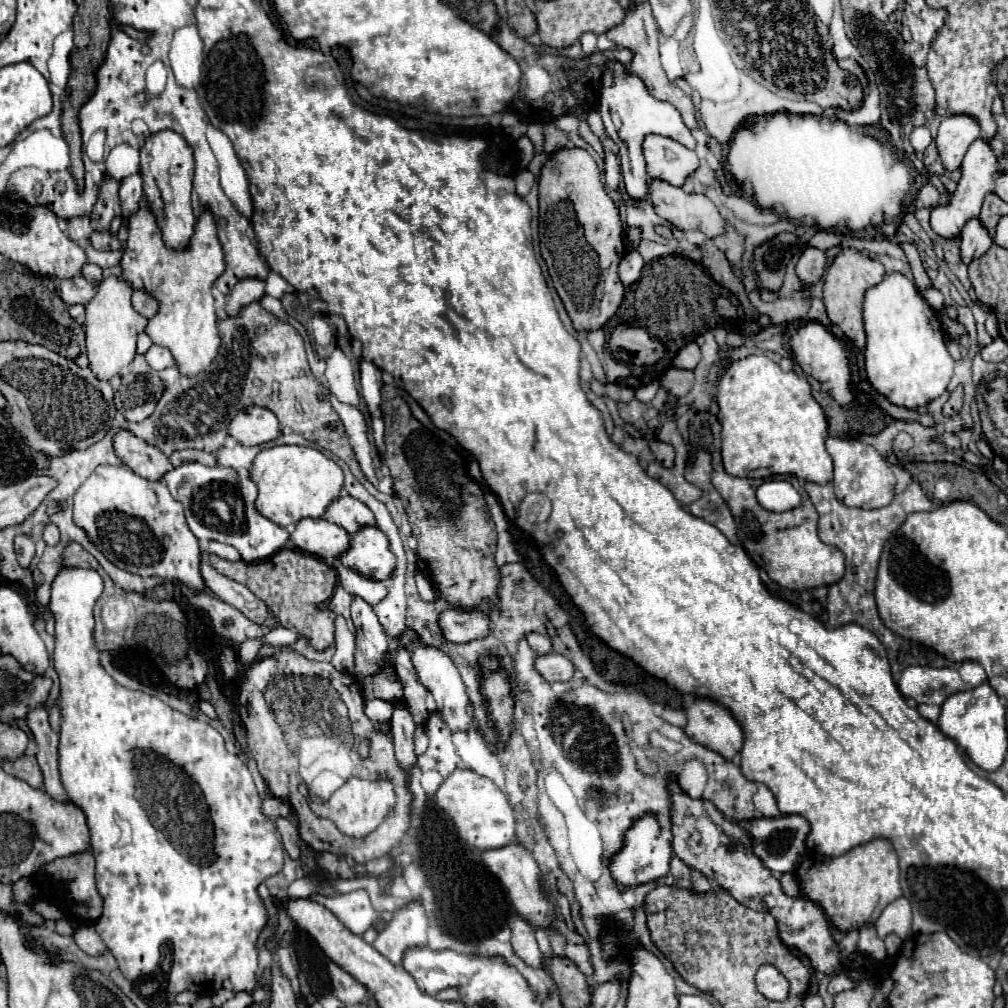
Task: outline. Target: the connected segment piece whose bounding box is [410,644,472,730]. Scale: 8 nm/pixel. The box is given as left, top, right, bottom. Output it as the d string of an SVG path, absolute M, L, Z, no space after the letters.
M420 644L418 648L414 648L410 652L410 656L412 656L412 666L414 666L414 672L416 672L418 680L420 680L420 684L432 694L432 698L436 702L436 710L446 720L446 724L450 728L468 730L472 726L472 718L466 712L470 700L468 700L466 688L464 688L462 678L460 678L456 666L452 664L452 660L442 650L434 648L434 646L428 646L428 644Z

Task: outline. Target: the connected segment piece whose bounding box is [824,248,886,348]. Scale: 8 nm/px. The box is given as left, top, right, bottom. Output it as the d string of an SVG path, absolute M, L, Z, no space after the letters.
M842 248L830 268L826 270L824 276L824 304L828 318L842 328L842 332L858 346L864 348L866 344L866 334L864 334L864 320L862 320L862 304L864 304L864 292L878 284L884 278L886 270L878 260L872 260L864 254L860 254L854 248Z

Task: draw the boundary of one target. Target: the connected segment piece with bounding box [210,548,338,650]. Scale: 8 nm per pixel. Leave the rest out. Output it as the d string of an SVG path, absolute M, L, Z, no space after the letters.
M284 548L264 562L244 562L244 560L232 562L218 558L216 554L210 554L210 564L220 574L244 584L252 594L256 594L268 606L268 610L272 612L272 616L276 616L280 626L294 628L296 632L300 632L314 650L326 650L334 644L336 616L334 612L322 608L322 604L326 602L322 598L332 596L338 578L336 578L336 570L330 568L326 562L314 556L306 556L298 550Z

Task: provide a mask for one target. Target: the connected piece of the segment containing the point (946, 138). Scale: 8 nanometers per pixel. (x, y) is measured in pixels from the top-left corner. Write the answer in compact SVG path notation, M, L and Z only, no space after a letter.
M968 114L944 116L938 128L936 146L946 170L954 170L962 164L968 146L982 136L982 128L976 118Z

